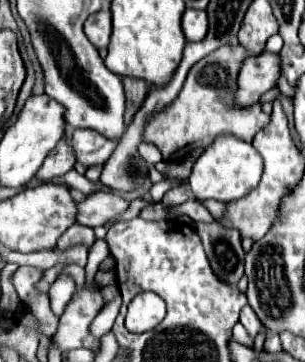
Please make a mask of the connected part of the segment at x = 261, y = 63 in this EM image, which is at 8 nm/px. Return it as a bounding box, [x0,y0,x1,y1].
[235,51,281,107]

